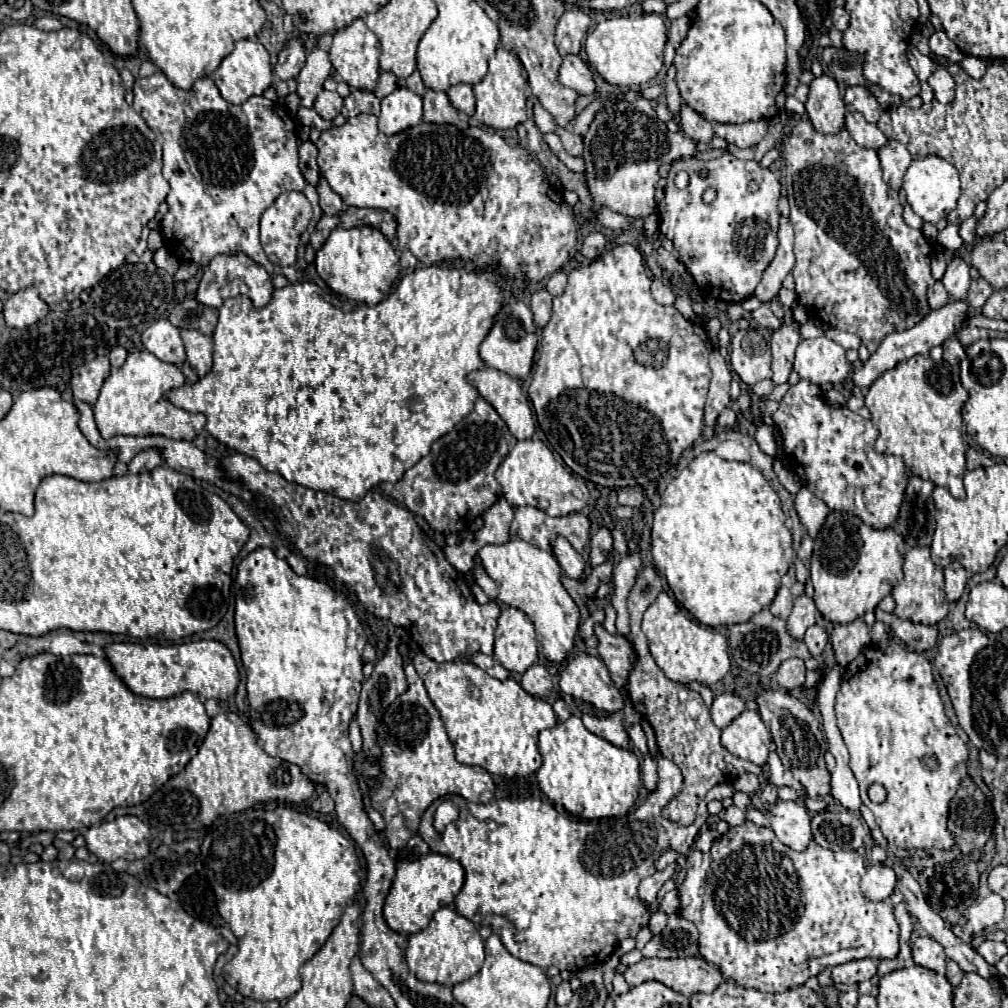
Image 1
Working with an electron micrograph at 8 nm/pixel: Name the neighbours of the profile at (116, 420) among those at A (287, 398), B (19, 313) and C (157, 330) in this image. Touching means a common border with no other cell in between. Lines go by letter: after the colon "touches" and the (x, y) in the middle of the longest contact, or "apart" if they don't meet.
A: touches (183, 408)
B: apart
C: touches (160, 359)

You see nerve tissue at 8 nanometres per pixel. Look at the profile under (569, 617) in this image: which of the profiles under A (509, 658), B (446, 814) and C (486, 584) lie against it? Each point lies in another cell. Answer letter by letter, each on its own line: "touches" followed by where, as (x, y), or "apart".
A: touches (530, 620)
B: apart
C: touches (488, 576)

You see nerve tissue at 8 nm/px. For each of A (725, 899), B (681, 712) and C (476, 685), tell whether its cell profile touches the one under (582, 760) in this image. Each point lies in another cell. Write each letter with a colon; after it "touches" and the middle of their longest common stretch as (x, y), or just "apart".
A: apart
B: apart
C: touches (538, 745)

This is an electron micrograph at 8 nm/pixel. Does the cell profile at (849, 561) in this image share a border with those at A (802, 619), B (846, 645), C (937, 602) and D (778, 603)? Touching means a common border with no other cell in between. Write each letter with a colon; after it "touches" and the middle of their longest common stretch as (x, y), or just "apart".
A: touches (815, 606)
B: touches (846, 622)
C: touches (902, 572)
D: apart

